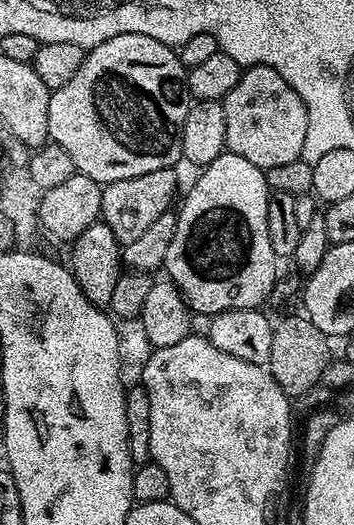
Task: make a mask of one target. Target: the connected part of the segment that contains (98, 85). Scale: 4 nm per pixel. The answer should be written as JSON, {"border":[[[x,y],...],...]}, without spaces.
{"border":[[[114,36],[91,47],[78,72],[62,88],[51,91],[48,137],[66,148],[77,171],[90,176],[90,180],[101,184],[130,180],[134,176],[146,176],[146,172],[167,170],[181,161],[182,124],[186,124],[189,105],[186,67],[173,47],[150,40],[150,36]]]}

